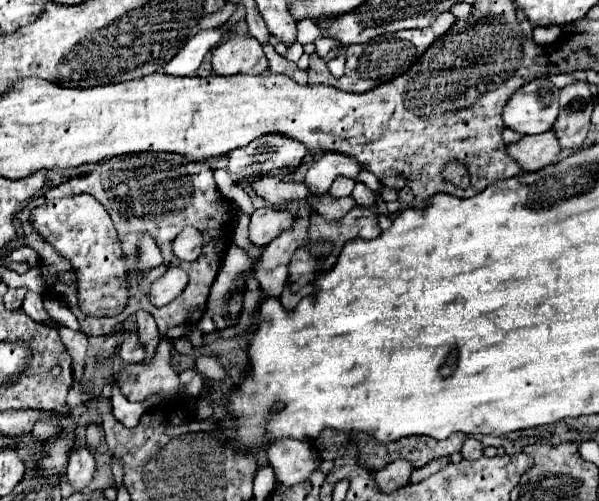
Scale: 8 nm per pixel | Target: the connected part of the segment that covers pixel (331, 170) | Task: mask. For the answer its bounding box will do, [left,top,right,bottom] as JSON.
[306,151,364,193]

